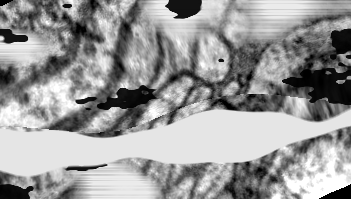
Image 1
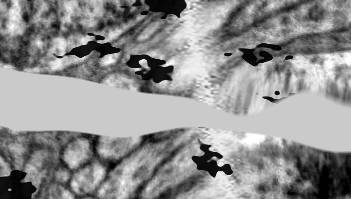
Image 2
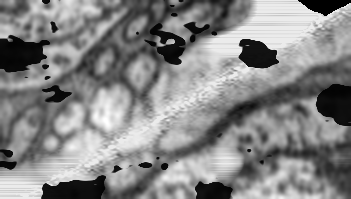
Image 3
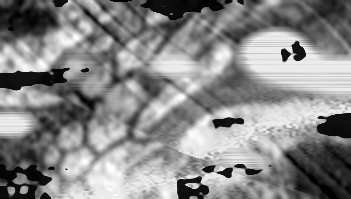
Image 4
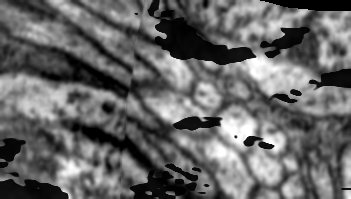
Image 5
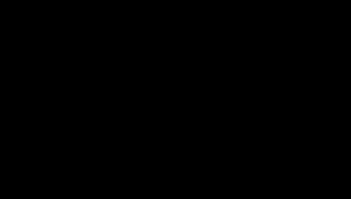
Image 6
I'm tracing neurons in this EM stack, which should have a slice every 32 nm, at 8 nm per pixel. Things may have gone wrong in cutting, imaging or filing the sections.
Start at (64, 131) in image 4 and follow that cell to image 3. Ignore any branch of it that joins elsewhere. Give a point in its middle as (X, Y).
(73, 117)

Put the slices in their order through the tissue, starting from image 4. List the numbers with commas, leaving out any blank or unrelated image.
4, 5, 1, 2, 3

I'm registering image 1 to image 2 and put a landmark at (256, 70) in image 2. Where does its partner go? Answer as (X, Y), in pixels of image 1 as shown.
(70, 103)

